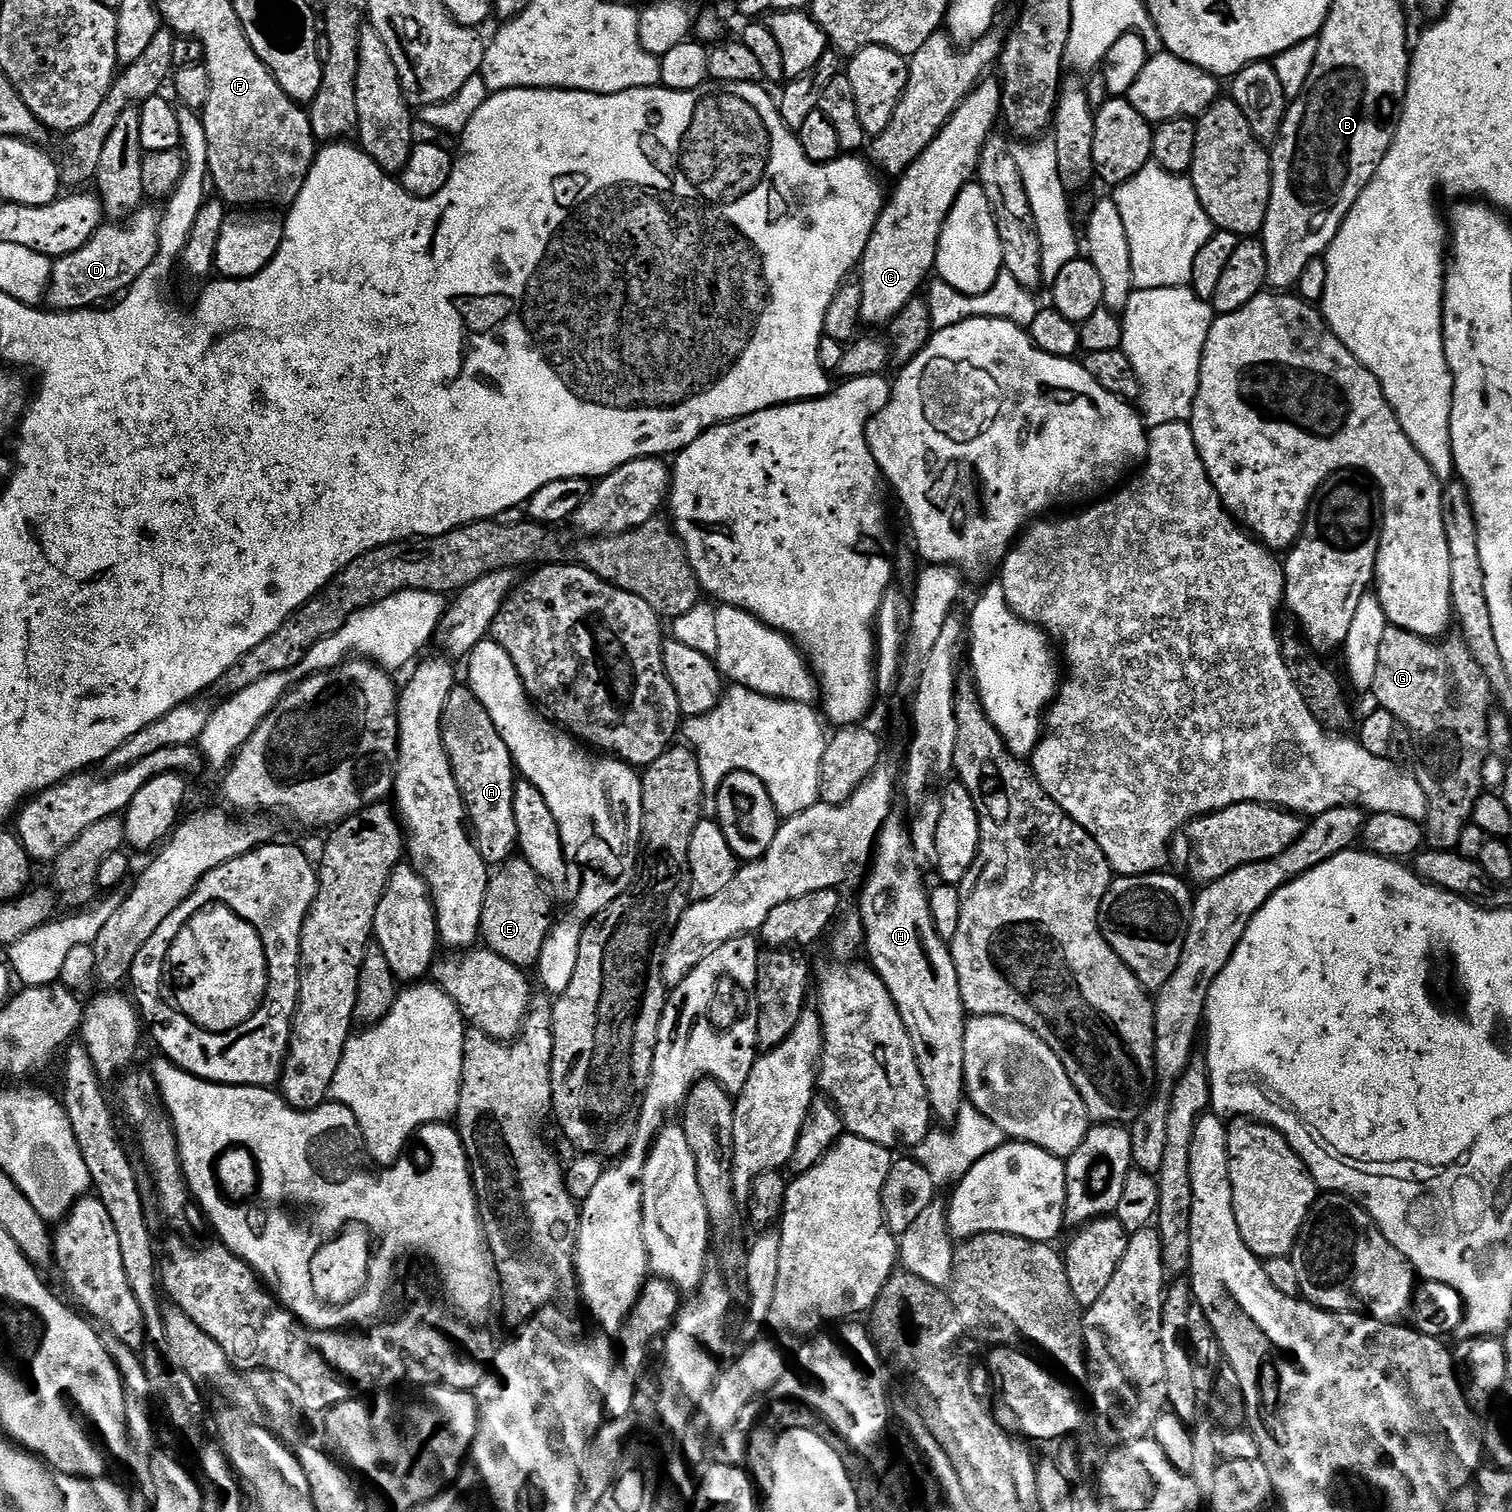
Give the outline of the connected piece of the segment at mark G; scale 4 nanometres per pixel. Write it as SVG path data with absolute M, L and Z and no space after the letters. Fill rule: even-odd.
M1390 626L1382 634L1378 674L1374 674L1370 689L1371 695L1376 695L1375 703L1394 714L1418 745L1418 760L1420 756L1425 770L1432 775L1419 777L1428 803L1428 815L1422 821L1424 838L1428 848L1447 852L1458 846L1459 835L1471 821L1474 802L1486 788L1484 763L1490 760L1488 717L1494 708L1490 682L1474 662L1468 645L1463 639L1455 639L1445 639L1444 648L1439 648L1436 640L1425 640Z

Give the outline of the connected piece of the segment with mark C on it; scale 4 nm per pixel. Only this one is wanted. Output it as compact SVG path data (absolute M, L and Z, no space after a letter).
M996 78L981 80L974 91L964 99L962 106L958 106L958 110L954 110L954 114L948 119L946 126L942 126L942 130L936 135L934 142L930 142L930 146L926 146L926 150L895 181L896 189L893 192L891 189L890 195L885 199L884 209L880 211L878 222L870 234L870 242L858 265L858 279L862 286L860 318L865 325L887 325L911 300L917 299L919 292L916 291L920 287L921 291L925 287L926 281L933 275L944 223L958 194L962 194L966 185L973 183L976 167L982 154L982 146L986 146L986 142L997 131L996 123L998 125L1001 123L1001 102L1000 80Z

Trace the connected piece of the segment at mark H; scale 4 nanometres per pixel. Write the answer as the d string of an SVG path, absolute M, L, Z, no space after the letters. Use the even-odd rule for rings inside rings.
M898 814L889 815L880 828L872 859L863 877L864 889L860 892L858 915L864 927L863 947L868 948L867 963L882 978L886 990L890 990L890 998L894 998L898 1006L898 1014L902 1014L906 1034L910 1034L910 1042L914 1046L918 1074L922 1074L922 1083L926 1085L926 1094L930 1098L932 1115L939 1123L940 1120L944 1123L941 1125L948 1126L955 1121L958 1110L966 1102L966 1013L958 986L958 970L954 970L952 949L949 941L942 939L938 930L934 930L934 918L930 914L928 901L929 889L924 888L924 876L920 868L922 864L916 858L909 825L906 820L904 824Z

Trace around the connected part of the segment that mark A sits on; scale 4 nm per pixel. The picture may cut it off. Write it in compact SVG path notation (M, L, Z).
M453 688L442 714L442 738L458 790L464 799L467 823L474 833L474 843L480 857L489 866L499 866L513 859L518 848L518 822L514 822L514 790L518 773L512 755L502 742L502 734L490 722L490 714L478 702L471 688Z

